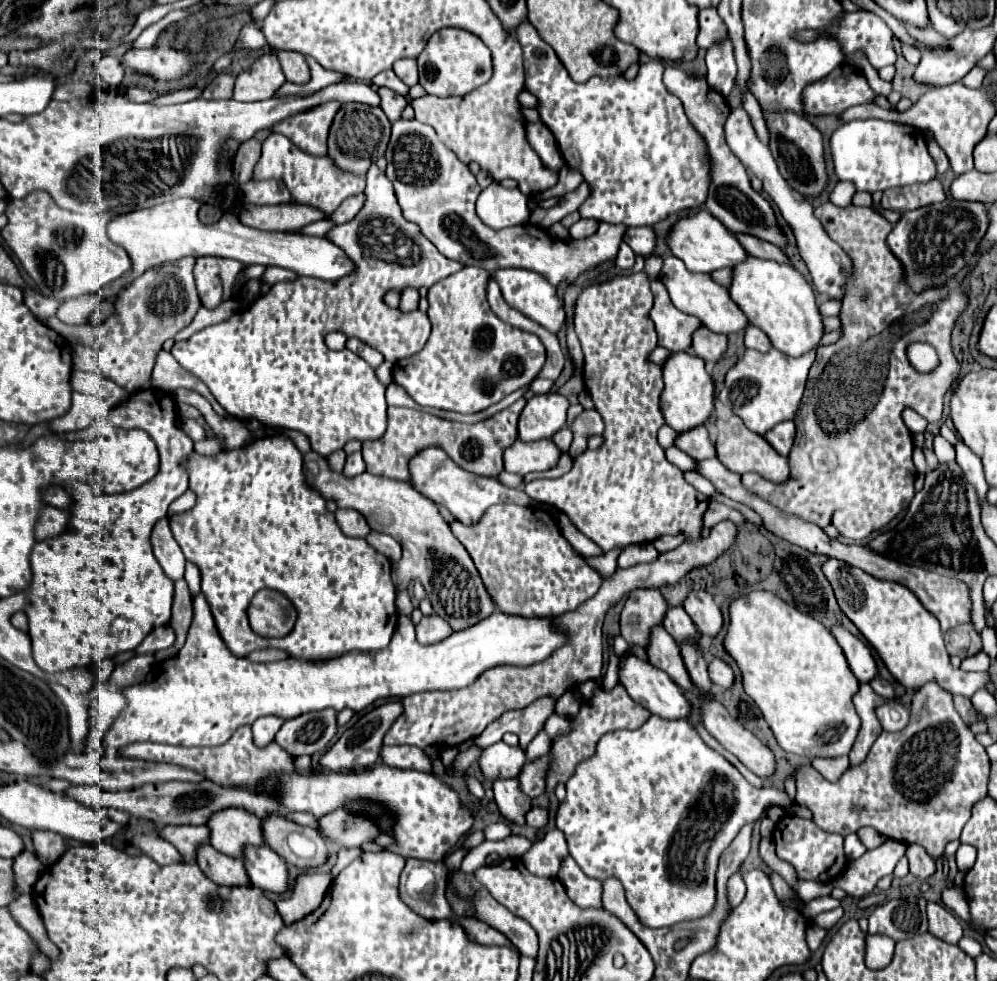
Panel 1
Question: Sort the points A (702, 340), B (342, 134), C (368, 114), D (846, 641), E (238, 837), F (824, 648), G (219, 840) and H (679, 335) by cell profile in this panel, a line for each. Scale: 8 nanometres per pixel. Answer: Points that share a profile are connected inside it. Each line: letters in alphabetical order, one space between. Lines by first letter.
A
B C
D
E G
F
H

